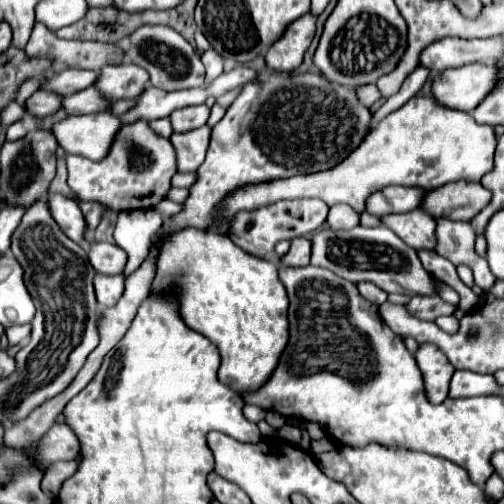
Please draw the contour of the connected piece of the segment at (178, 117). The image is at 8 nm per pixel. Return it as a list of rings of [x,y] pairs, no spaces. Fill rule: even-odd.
[[[205,104],[201,106],[187,106],[181,110],[175,110],[171,114],[171,124],[175,132],[187,132],[193,128],[199,128],[207,122],[209,118],[209,108]]]

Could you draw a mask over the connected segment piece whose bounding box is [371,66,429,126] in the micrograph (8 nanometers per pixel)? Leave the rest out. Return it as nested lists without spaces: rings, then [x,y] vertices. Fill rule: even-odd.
[[[425,66],[415,68],[415,72],[409,74],[409,76],[405,78],[401,90],[399,90],[397,94],[393,94],[391,98],[387,98],[385,104],[383,104],[383,106],[373,114],[371,126],[375,126],[379,120],[383,120],[391,110],[397,110],[397,108],[403,106],[407,100],[411,100],[411,98],[413,98],[413,96],[423,88],[423,84],[427,82],[427,78],[429,78],[429,68],[425,68]]]

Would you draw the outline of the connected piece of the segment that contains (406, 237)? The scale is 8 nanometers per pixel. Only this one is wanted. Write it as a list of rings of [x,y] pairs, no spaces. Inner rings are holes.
[[[421,208],[407,214],[385,214],[381,224],[399,234],[399,238],[415,250],[435,248],[435,220]]]

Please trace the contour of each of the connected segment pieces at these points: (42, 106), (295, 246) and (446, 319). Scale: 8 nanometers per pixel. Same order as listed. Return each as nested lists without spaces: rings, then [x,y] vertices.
[[[39,88],[29,100],[27,100],[27,110],[39,118],[57,114],[63,108],[63,96]]]
[[[293,238],[289,252],[281,258],[285,266],[307,266],[311,258],[311,240],[307,238]]]
[[[439,316],[439,318],[435,320],[435,324],[437,324],[441,330],[449,332],[449,334],[457,332],[457,328],[459,328],[459,320],[457,320],[455,316]]]

